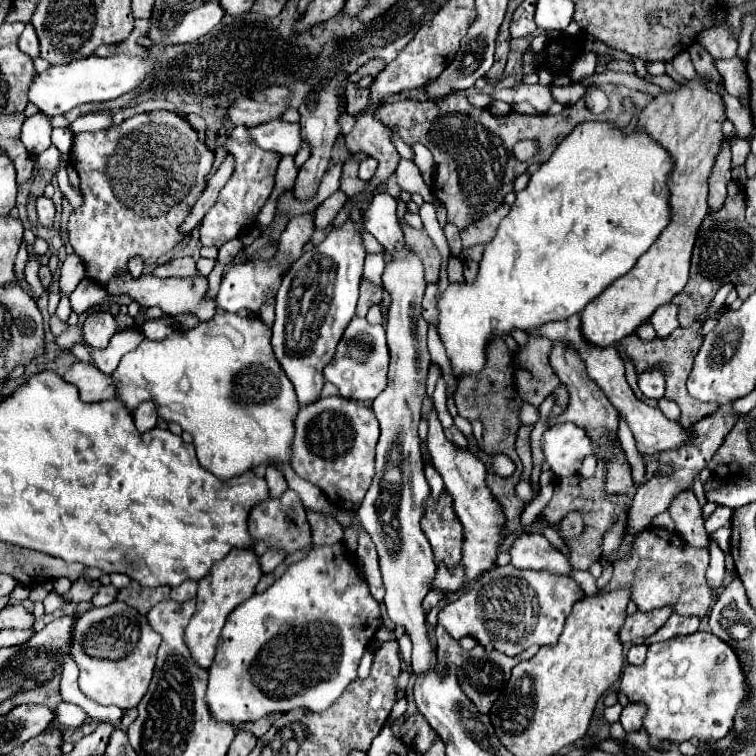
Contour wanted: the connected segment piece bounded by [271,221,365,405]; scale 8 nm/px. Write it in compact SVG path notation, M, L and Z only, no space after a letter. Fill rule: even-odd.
M353 221L333 229L325 241L313 249L311 257L309 253L301 255L301 259L285 273L277 291L271 343L281 367L295 387L299 405L311 405L321 397L325 385L323 369L331 361L337 343L355 315L365 261L361 231L363 225L355 225Z

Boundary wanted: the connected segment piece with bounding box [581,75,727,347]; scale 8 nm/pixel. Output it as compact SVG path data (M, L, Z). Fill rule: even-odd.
M697 75L697 79L691 79L683 85L679 85L677 89L659 93L641 113L637 125L647 129L647 133L659 141L673 157L675 161L675 171L669 177L669 189L671 189L671 209L673 209L673 219L671 225L659 235L659 239L637 259L637 265L625 273L625 277L621 277L621 281L613 281L613 285L609 285L609 289L605 289L605 293L601 293L601 297L597 297L595 301L591 301L583 313L581 313L581 331L585 333L585 339L593 345L599 347L607 347L617 343L619 339L623 339L625 335L631 335L641 323L645 323L651 313L663 305L663 303L671 303L673 297L677 293L683 291L683 287L687 285L687 277L689 277L689 267L691 267L691 251L693 245L697 241L697 233L701 227L701 221L707 215L707 193L709 193L709 173L713 171L717 153L721 151L721 143L727 139L721 125L727 119L725 115L725 99L711 91L705 83L709 83L711 79L705 75Z

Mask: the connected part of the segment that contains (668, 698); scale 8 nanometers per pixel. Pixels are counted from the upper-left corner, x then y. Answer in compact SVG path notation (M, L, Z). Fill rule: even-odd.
M707 631L677 635L669 641L649 645L643 665L623 667L621 691L631 703L643 703L647 707L643 727L655 749L661 739L677 743L693 737L701 743L723 739L729 733L737 711L749 697L749 685L741 661L737 661L737 653L733 653L729 643Z

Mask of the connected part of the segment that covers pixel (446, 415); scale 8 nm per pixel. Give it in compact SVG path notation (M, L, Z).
M441 376L437 387L433 393L433 403L435 403L435 408L437 413L439 413L439 419L443 423L443 427L451 427L453 425L453 417L451 417L447 404L446 404L446 383Z

